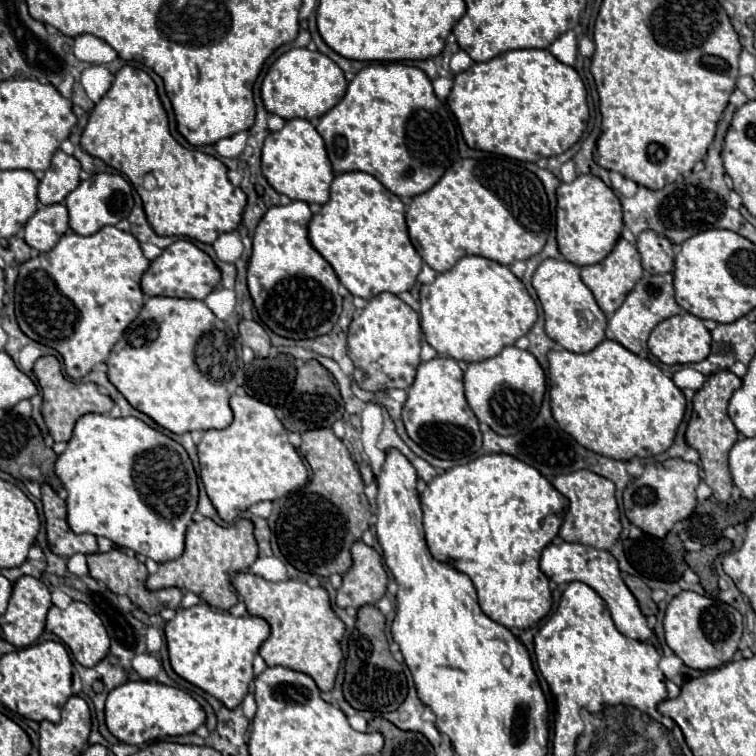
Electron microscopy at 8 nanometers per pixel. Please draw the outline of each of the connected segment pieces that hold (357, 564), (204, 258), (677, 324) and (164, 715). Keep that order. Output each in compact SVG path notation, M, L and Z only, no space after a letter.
M355 542L351 554L353 566L343 576L335 602L339 608L361 608L365 604L375 604L387 590L387 572L383 570L381 556L363 542Z
M177 240L169 248L165 248L159 258L151 262L149 270L141 278L141 290L147 296L203 300L219 284L219 280L221 280L221 274L205 252L201 252L189 240Z
M681 312L677 316L671 316L667 320L663 320L661 324L657 324L649 336L649 352L659 358L663 364L693 364L693 362L701 362L709 356L709 348L711 348L711 334L709 330L703 326L703 320L689 314L689 312Z
M137 680L125 682L109 692L105 702L105 722L117 740L125 744L145 744L195 732L201 724L205 724L205 712L197 700L179 688Z

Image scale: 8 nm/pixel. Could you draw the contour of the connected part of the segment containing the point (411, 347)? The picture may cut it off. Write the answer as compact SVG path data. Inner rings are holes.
M383 292L367 302L365 310L357 314L347 332L349 356L355 362L355 384L367 392L379 392L385 388L403 388L407 390L421 362L421 326L419 316L395 294Z

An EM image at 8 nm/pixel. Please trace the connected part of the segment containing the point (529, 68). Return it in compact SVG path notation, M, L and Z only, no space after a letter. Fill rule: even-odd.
M511 50L489 62L473 64L465 72L455 74L447 104L469 148L499 152L501 156L523 162L537 162L539 158L563 154L581 138L589 120L587 92L579 74L571 66L555 60L549 50Z

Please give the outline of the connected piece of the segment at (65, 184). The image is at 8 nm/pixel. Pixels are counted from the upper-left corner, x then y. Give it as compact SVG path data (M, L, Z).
M57 150L51 166L45 170L45 176L39 182L39 202L45 206L63 202L65 196L79 186L79 170L81 166L73 156Z

